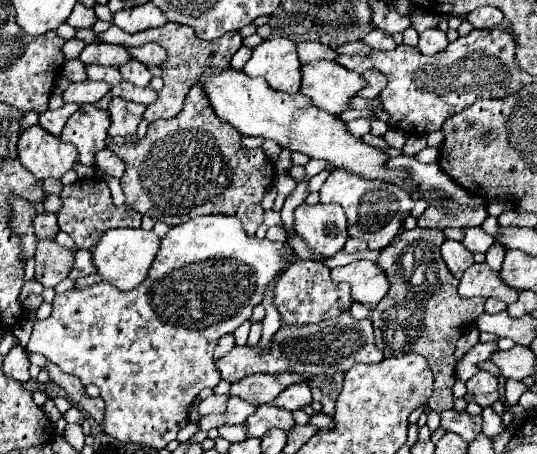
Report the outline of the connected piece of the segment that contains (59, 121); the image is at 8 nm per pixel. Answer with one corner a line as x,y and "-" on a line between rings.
63,104
63,106
57,108
57,110
47,110
47,112
43,112
43,114
39,116
39,126
45,128
49,134
59,136
61,130
63,130
63,126
65,126
65,122
67,122
67,118
69,118
77,108
79,108
77,104

